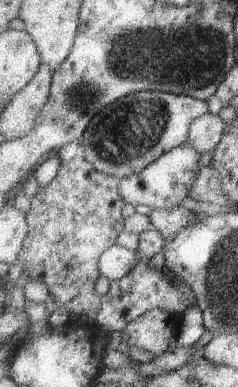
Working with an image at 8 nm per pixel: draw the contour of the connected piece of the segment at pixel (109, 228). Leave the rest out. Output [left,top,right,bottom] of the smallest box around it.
[18,157,126,320]

